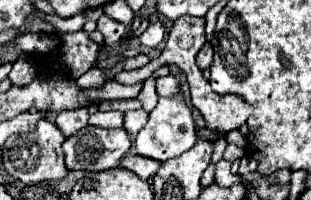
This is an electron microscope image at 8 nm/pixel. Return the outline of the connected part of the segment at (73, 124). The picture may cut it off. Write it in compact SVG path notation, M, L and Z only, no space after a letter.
M79 109L79 111L67 111L67 113L63 111L63 113L59 113L55 123L63 131L65 137L71 137L77 131L81 131L83 127L87 127L87 119L89 119L87 109Z

